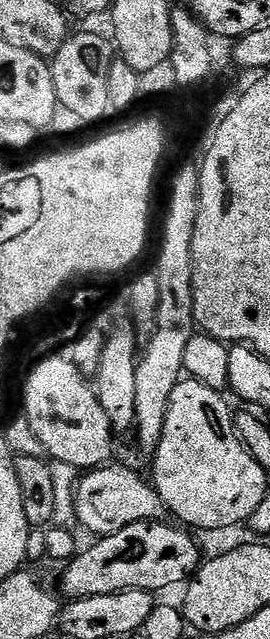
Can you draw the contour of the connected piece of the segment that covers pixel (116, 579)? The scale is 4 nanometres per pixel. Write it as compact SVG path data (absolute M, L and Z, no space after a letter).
M165 520L134 522L115 534L95 540L95 545L88 546L86 550L83 548L77 556L65 562L61 596L79 601L92 595L112 595L129 589L159 591L173 585L185 586L198 572L204 556L194 542L193 532L177 524L166 524Z

